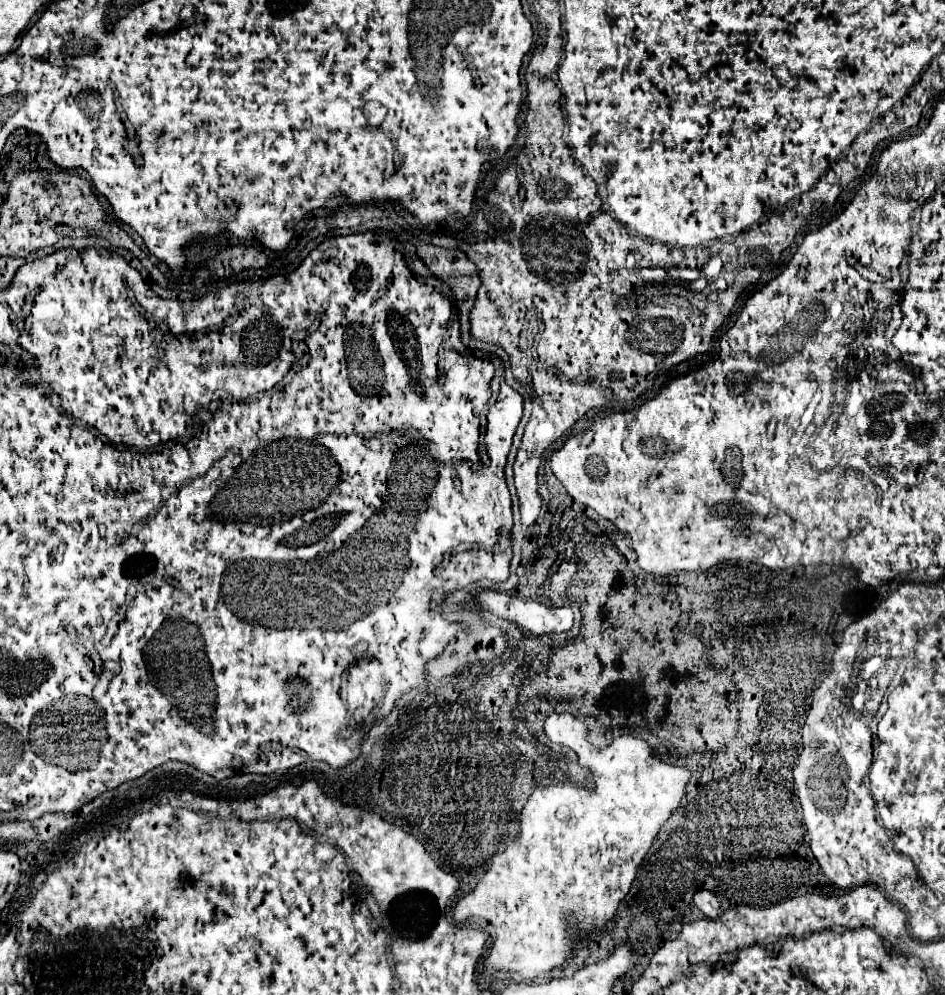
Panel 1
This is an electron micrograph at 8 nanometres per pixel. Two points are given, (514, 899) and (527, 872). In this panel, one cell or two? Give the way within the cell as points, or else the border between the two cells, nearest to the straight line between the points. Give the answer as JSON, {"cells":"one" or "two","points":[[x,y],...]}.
{"cells":"one","points":[[526,883]]}

